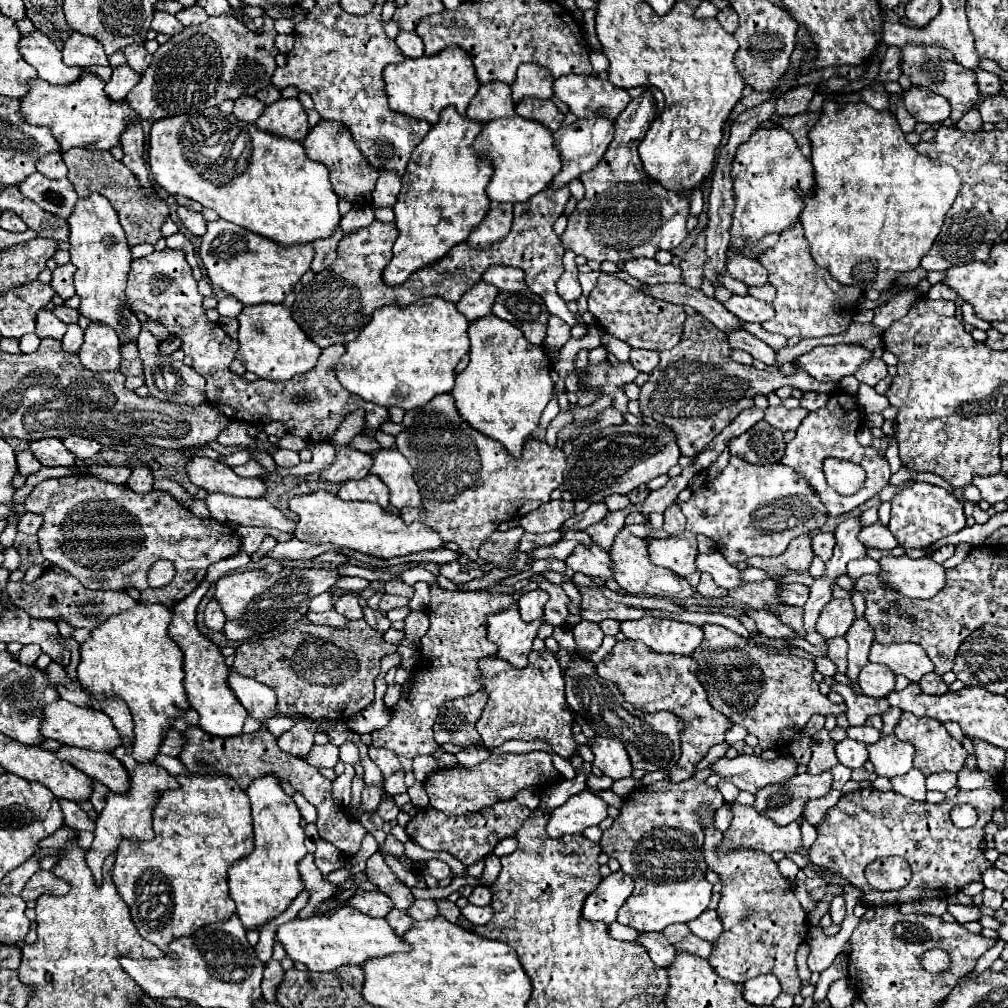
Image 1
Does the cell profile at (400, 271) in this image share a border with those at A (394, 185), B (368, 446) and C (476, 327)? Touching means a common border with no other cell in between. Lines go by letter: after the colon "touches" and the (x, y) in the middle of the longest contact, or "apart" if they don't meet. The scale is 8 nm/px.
A: touches (398, 192)
B: apart
C: apart

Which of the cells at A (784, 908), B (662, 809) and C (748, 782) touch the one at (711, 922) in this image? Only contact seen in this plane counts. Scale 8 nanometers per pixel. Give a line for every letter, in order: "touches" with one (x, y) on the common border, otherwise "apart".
A: touches (721, 924)
B: touches (696, 916)
C: apart

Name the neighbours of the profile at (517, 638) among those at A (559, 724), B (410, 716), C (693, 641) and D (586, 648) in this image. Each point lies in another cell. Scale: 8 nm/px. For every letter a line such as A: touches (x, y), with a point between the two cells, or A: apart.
A: touches (512, 664)
B: touches (487, 631)
C: apart
D: apart

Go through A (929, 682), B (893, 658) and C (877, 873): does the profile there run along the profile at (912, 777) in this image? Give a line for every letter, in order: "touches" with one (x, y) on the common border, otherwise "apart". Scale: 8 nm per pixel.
A: apart
B: apart
C: apart

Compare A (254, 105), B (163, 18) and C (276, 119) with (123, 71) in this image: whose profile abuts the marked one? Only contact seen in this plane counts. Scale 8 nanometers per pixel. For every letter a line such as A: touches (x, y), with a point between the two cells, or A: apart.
A: apart
B: apart
C: apart

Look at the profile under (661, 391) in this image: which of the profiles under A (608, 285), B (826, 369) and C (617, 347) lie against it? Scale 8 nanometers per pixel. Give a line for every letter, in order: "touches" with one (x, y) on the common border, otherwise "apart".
A: touches (679, 339)
B: touches (815, 378)
C: apart

